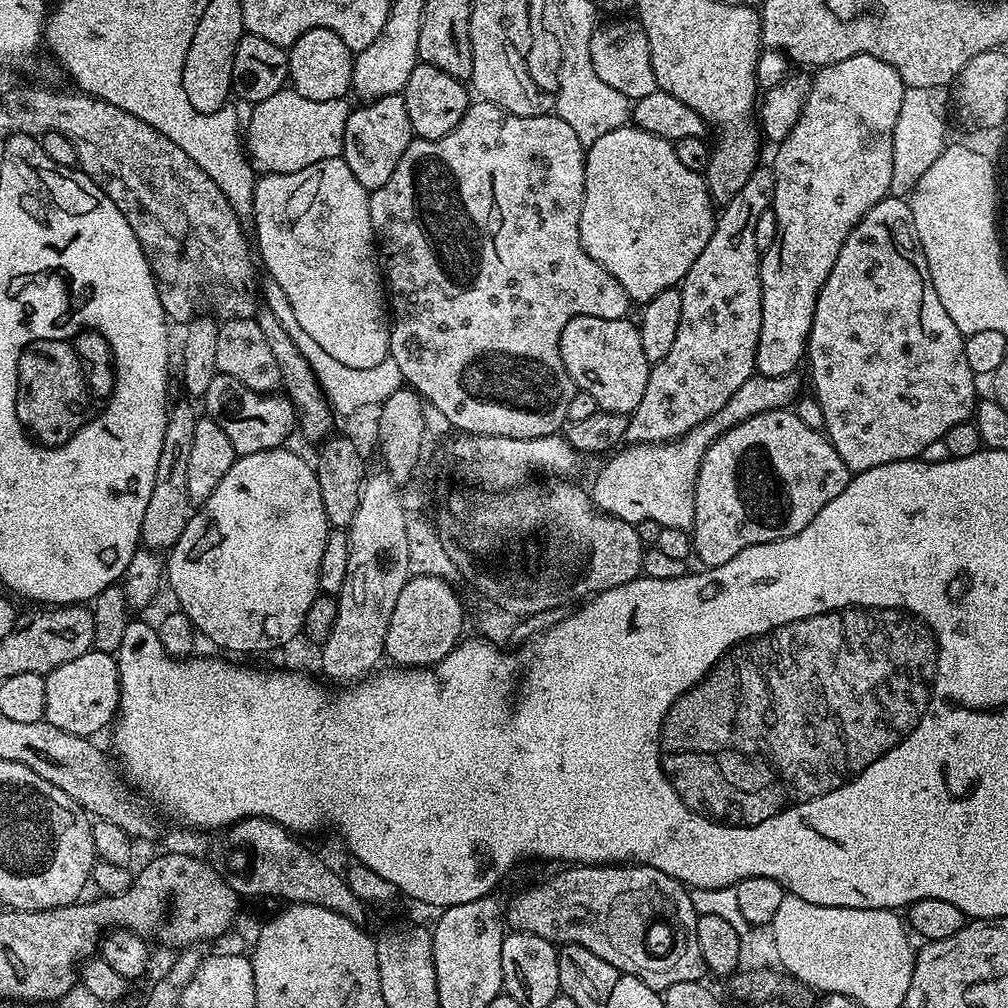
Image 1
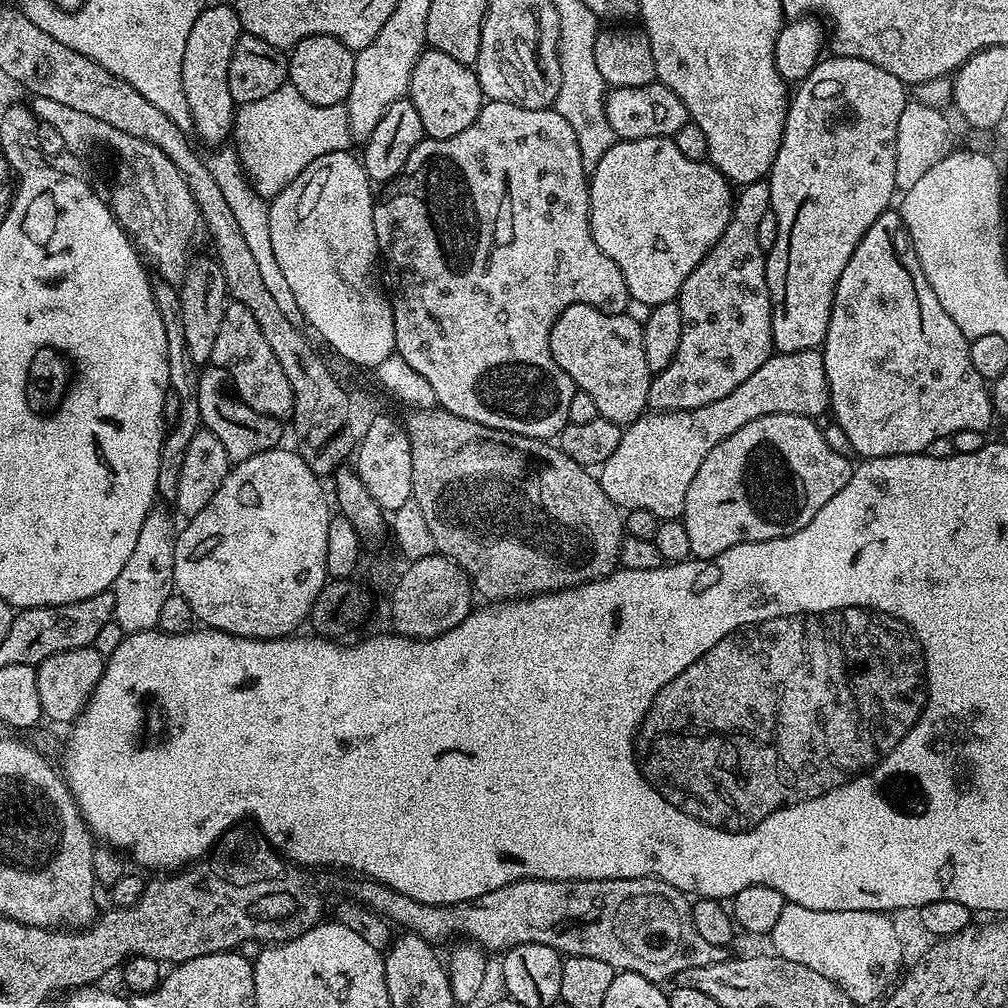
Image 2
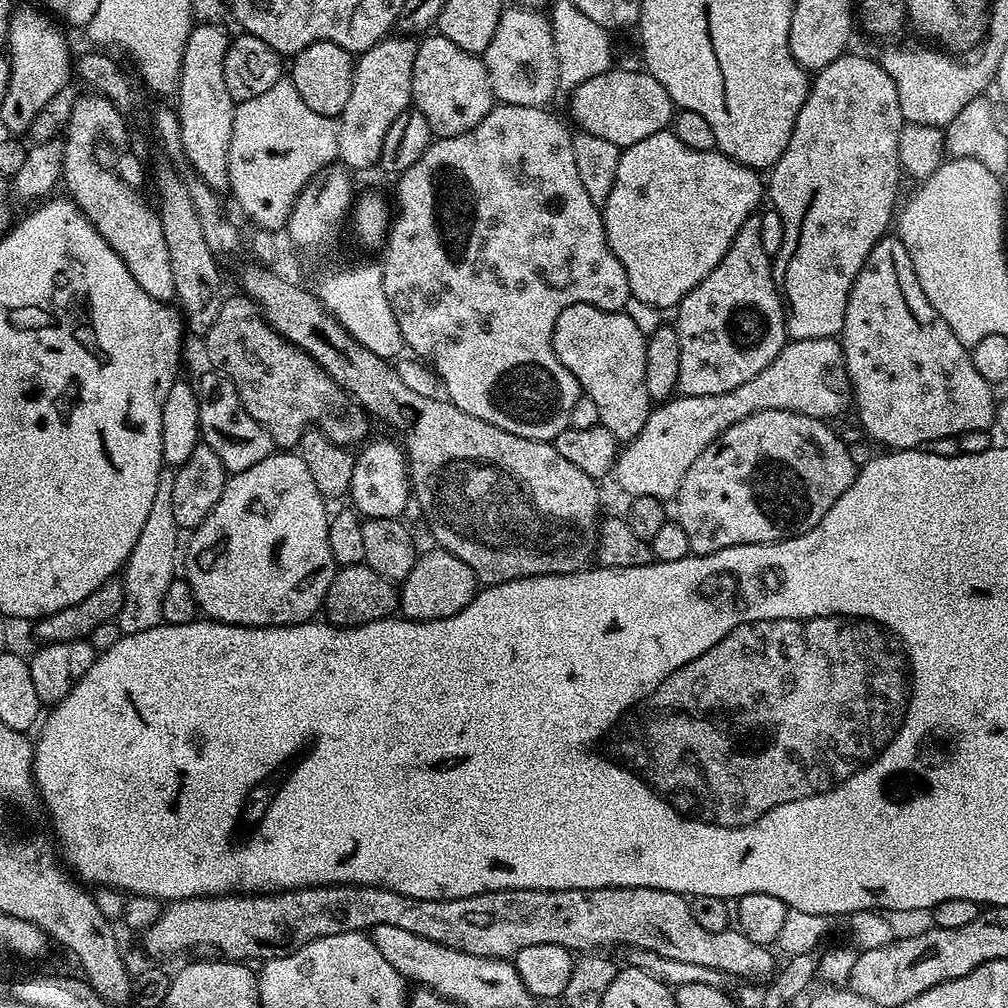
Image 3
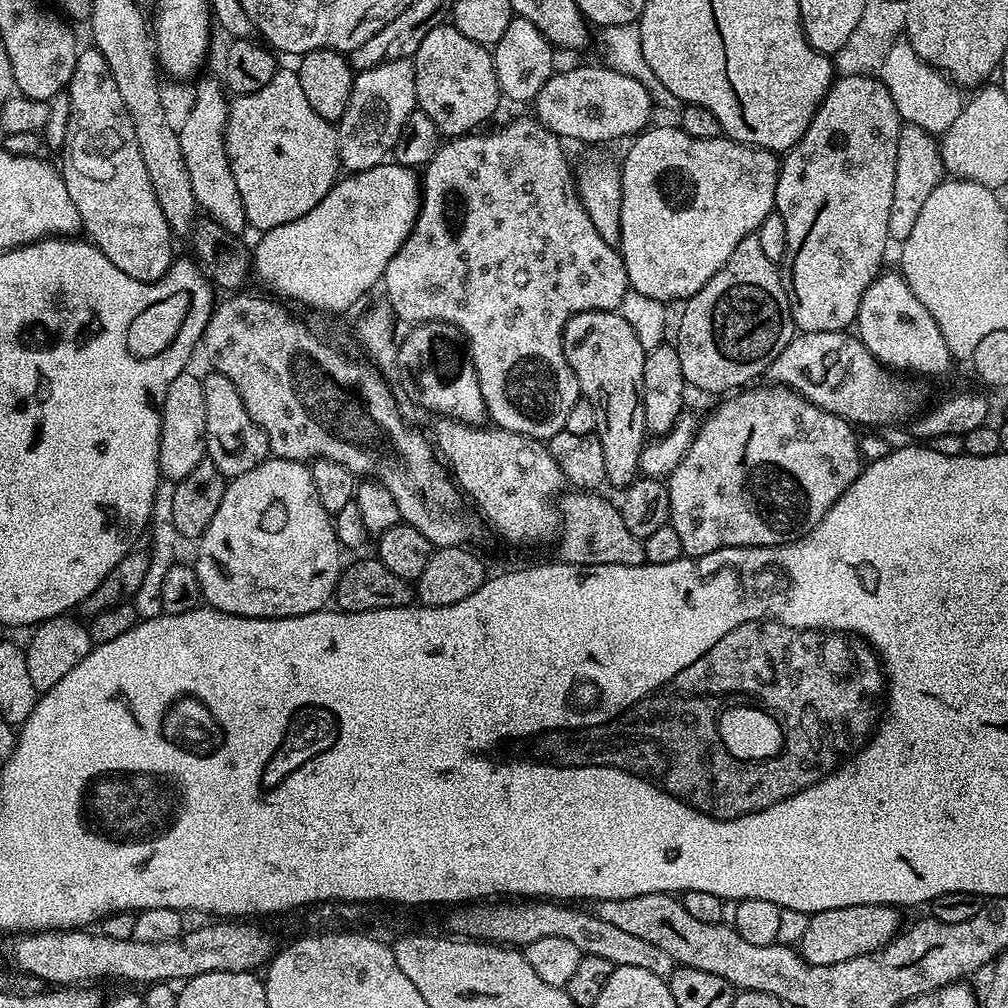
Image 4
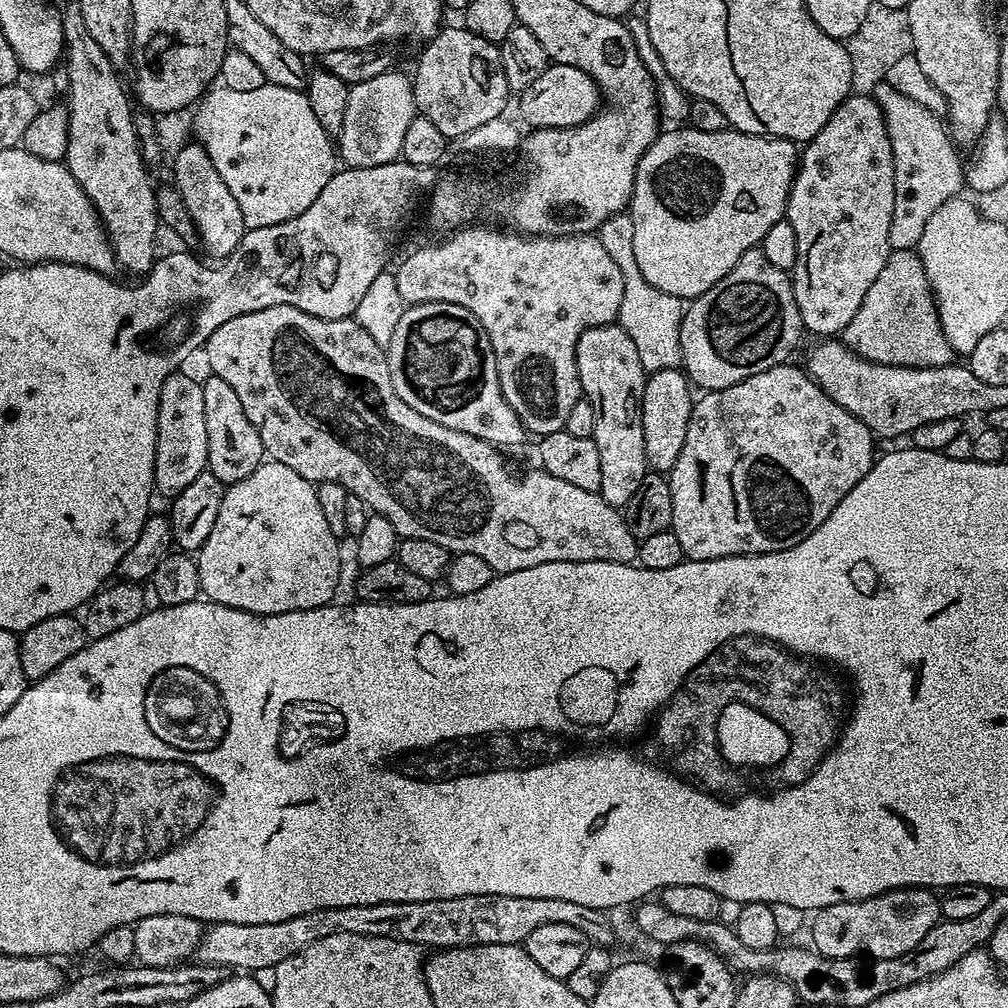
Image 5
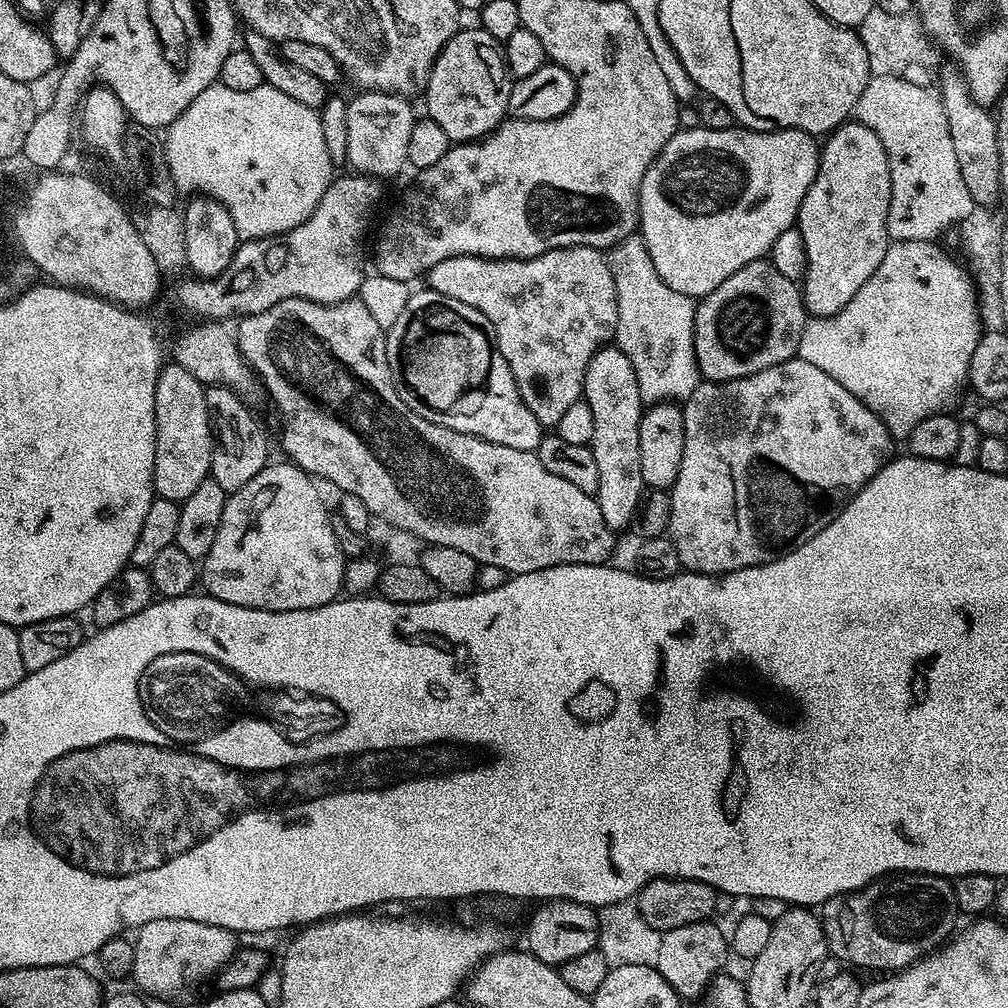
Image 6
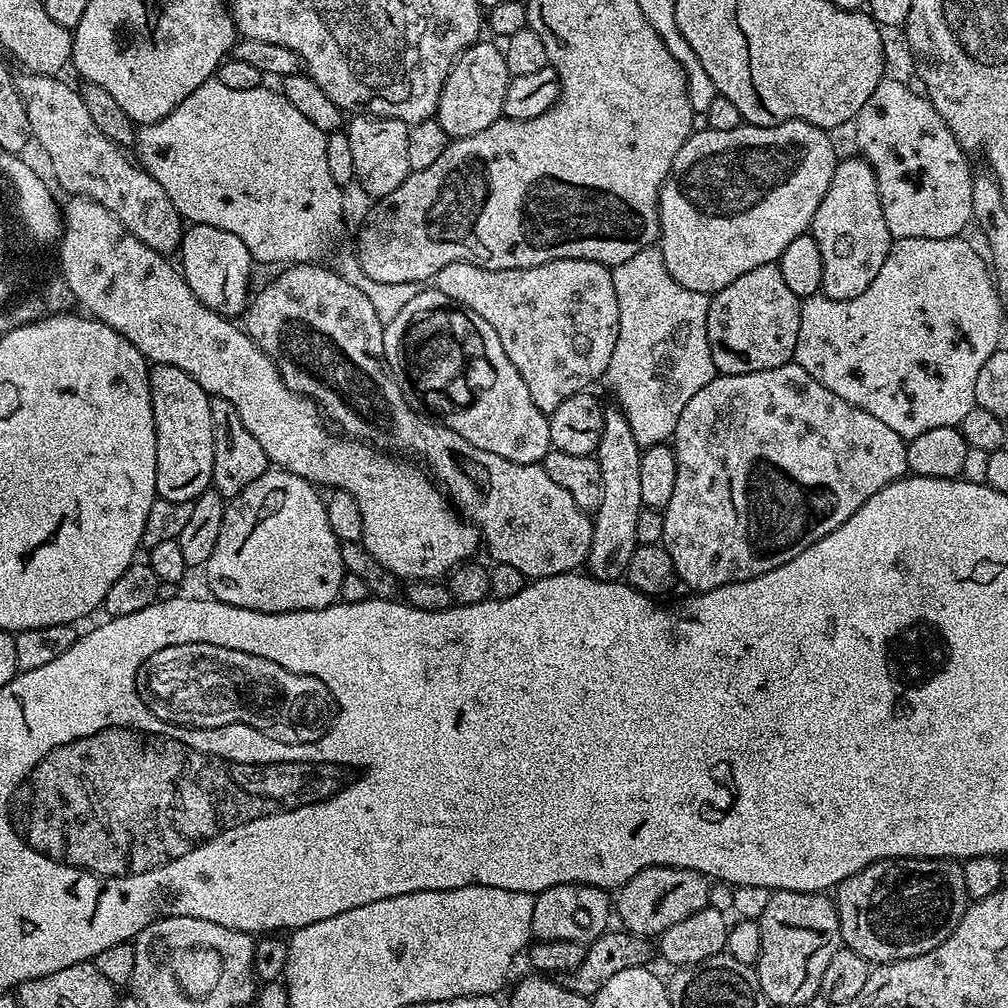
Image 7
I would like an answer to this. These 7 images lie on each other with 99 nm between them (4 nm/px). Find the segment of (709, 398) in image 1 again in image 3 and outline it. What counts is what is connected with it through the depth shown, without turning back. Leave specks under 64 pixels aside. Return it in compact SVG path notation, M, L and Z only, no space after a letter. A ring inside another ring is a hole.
M753 214L746 218L746 222L742 222L734 242L730 242L730 250L726 250L716 269L702 278L702 282L698 282L690 294L680 299L674 312L674 327L682 346L682 355L678 357L676 386L683 395L726 394L726 390L734 390L734 386L750 382L758 370L770 366L770 362L774 362L774 358L784 349L784 301L772 276L772 265L773 261L766 250L762 250L759 215Z

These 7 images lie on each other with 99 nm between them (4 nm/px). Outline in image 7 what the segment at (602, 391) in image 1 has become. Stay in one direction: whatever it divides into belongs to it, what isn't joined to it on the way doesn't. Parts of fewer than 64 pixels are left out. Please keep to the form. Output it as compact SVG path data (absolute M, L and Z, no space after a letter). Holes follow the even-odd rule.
M605 407L602 438L594 453L602 470L604 493L599 508L594 512L592 545L586 561L587 571L597 580L620 580L627 573L630 558L638 547L635 531L642 509L642 493L638 483L641 451L619 407Z

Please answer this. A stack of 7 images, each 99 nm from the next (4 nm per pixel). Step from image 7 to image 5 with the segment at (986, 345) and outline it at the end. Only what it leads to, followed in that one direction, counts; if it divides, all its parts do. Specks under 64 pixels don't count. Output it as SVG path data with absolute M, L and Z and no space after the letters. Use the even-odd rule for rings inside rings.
M893 250L888 254L886 266L874 278L874 286L866 290L866 298L862 298L862 306L858 306L858 314L850 318L850 326L842 333L842 342L851 352L857 352L862 358L879 364L893 364L906 367L942 367L953 363L954 353L950 342L940 325L937 312L936 297L933 295L931 282L920 257L912 250Z

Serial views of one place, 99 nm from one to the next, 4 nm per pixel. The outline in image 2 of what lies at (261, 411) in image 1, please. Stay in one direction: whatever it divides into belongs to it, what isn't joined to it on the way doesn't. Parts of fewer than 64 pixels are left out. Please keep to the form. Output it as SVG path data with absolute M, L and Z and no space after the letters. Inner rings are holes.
M208 366L200 372L198 410L201 425L208 428L210 434L215 434L222 441L222 446L226 446L229 461L239 462L246 458L254 458L254 454L281 447L283 440L280 439L284 436L285 425L273 416L250 410L250 406L246 406L246 402L242 402L242 398L236 393L226 370Z

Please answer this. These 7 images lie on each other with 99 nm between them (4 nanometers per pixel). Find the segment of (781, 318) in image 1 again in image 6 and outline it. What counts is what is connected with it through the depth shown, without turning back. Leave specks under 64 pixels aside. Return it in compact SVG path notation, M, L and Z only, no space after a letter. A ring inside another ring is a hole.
M845 122L827 133L820 149L818 174L802 198L802 206L796 215L795 227L800 229L802 242L806 242L806 274L802 281L805 309L812 316L838 314L862 290L862 286L878 270L882 254L888 245L888 211L890 210L890 166L878 134L870 126L859 122Z

